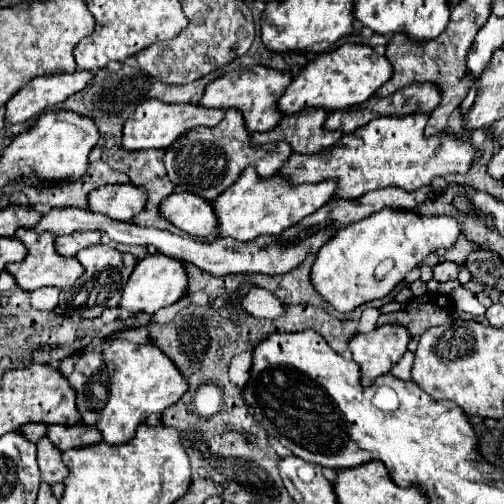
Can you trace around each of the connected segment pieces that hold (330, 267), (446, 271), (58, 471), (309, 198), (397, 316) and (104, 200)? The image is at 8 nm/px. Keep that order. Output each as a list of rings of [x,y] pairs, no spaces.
[[[384,208],[368,218],[338,230],[324,242],[316,254],[310,270],[314,290],[330,302],[338,312],[352,312],[354,308],[388,296],[398,286],[406,272],[416,268],[430,252],[450,248],[460,236],[454,218],[448,216],[418,216],[408,210]]]
[[[440,262],[438,266],[434,266],[434,280],[438,282],[446,282],[446,280],[456,280],[458,278],[458,264],[456,262]]]
[[[40,438],[38,442],[38,466],[42,472],[42,480],[50,486],[56,482],[64,482],[68,476],[68,468],[62,462],[60,450],[56,450],[56,446],[48,442],[48,438]]]
[[[244,170],[238,180],[212,200],[222,238],[230,236],[240,242],[256,240],[258,236],[280,236],[286,228],[296,226],[302,218],[322,208],[332,200],[332,182],[320,186],[288,186],[284,178],[256,178],[256,170]]]
[[[424,294],[420,298],[414,298],[406,304],[404,310],[392,312],[392,314],[382,314],[378,318],[378,326],[382,324],[394,324],[394,326],[404,326],[410,334],[410,344],[408,350],[416,350],[420,334],[432,326],[448,324],[452,322],[454,314],[454,302],[444,296],[444,294]]]
[[[112,184],[90,192],[88,206],[92,212],[106,214],[114,220],[130,222],[144,208],[144,190],[132,184]]]

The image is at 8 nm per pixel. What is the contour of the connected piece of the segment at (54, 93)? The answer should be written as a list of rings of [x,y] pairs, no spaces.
[[[82,70],[72,74],[50,74],[34,78],[6,104],[6,122],[24,122],[46,108],[62,104],[72,94],[84,90],[92,78],[92,72]]]

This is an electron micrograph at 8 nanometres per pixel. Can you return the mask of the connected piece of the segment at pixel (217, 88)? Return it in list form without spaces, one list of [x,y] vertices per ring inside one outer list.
[[[254,66],[254,68],[240,68],[234,72],[226,72],[224,76],[216,78],[214,82],[210,82],[198,102],[198,106],[204,108],[238,108],[242,112],[244,124],[248,128],[248,132],[266,132],[272,130],[282,114],[276,110],[276,102],[280,100],[280,94],[284,94],[286,86],[292,82],[292,76],[288,72],[278,72],[272,68],[264,68],[264,66]]]

